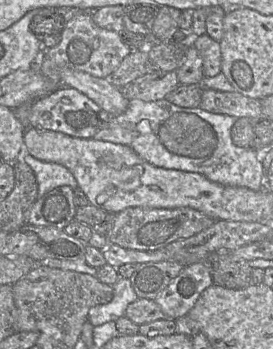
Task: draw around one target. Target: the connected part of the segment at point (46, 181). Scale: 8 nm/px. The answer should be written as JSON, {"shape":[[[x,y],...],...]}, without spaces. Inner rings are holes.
{"shape":[[[26,151],[22,153],[21,159],[18,158],[16,161],[18,160],[25,161],[34,171],[38,182],[38,197],[42,197],[48,191],[59,186],[65,185],[65,186],[70,186],[72,189],[78,188],[78,183],[74,175],[71,173],[69,169],[67,169],[66,167],[60,164],[53,163],[53,162],[45,162],[42,160],[36,159]]]}

